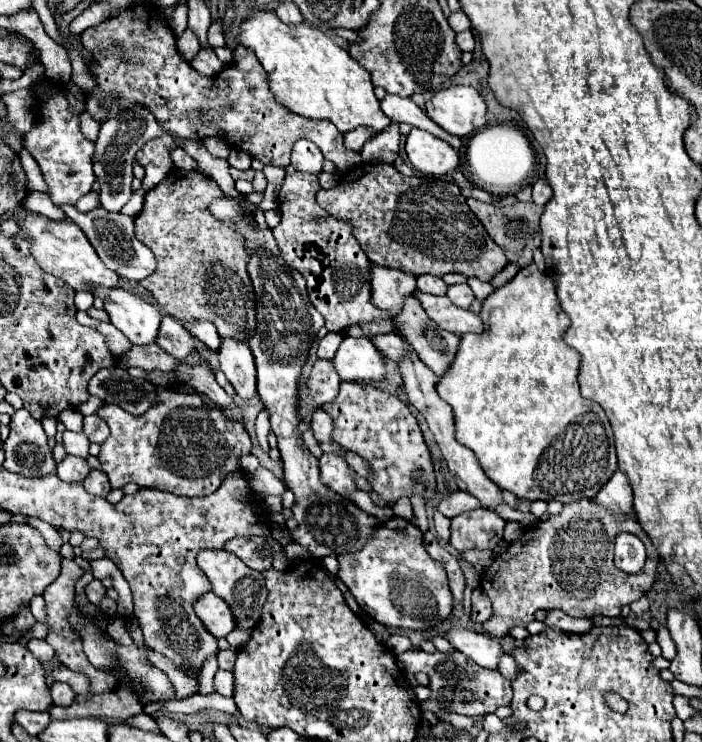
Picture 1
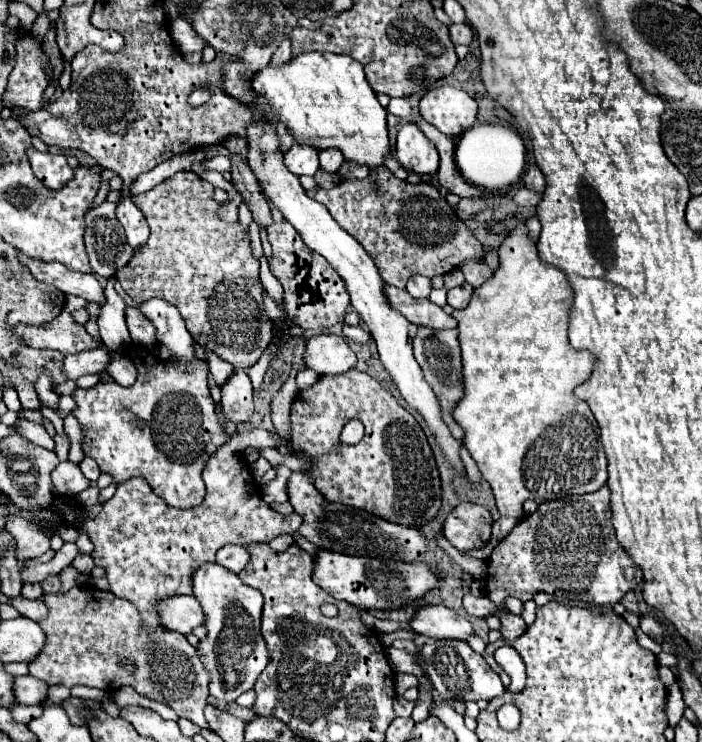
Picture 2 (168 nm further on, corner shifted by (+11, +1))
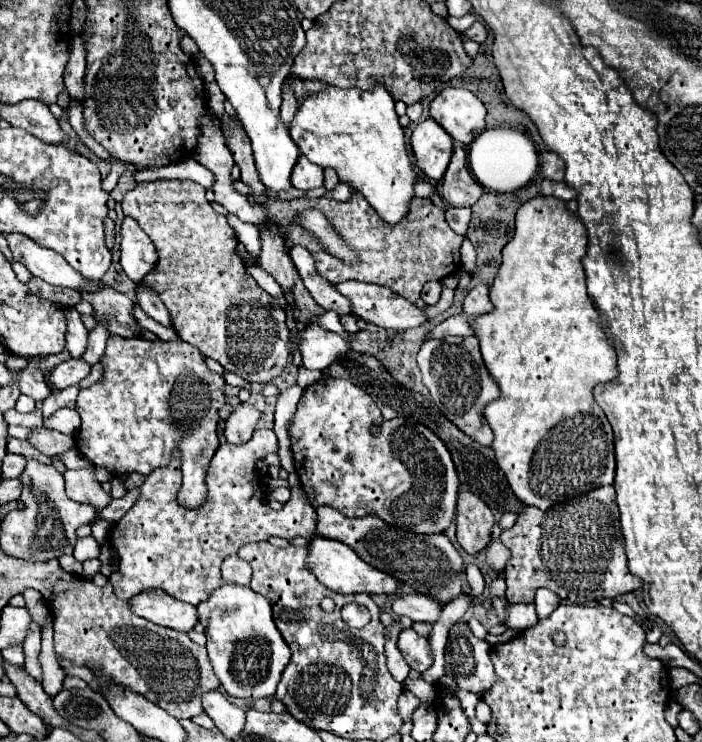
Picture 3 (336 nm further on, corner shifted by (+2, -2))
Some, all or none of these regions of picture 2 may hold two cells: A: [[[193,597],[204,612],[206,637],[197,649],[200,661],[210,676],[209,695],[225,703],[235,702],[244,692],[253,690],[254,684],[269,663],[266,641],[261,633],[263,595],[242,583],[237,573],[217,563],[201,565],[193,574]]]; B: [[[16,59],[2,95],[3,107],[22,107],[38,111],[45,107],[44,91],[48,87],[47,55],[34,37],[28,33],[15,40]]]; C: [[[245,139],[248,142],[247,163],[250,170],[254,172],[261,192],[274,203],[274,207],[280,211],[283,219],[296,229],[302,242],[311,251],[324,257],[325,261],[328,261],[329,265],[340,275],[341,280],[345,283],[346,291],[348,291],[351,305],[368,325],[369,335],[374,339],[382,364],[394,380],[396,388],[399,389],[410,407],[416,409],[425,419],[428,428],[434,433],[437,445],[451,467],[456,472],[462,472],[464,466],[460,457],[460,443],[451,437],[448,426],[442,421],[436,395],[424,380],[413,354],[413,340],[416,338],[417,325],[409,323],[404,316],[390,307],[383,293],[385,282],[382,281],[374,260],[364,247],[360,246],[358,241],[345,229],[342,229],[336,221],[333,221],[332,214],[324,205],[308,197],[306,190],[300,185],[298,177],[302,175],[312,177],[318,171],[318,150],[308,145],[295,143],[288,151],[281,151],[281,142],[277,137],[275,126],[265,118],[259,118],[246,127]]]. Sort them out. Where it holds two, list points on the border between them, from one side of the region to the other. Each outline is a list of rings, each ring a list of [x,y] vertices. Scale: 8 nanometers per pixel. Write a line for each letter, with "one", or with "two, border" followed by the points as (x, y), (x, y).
A: one
B: one
C: two, border (284, 152), (283, 163), (297, 177)

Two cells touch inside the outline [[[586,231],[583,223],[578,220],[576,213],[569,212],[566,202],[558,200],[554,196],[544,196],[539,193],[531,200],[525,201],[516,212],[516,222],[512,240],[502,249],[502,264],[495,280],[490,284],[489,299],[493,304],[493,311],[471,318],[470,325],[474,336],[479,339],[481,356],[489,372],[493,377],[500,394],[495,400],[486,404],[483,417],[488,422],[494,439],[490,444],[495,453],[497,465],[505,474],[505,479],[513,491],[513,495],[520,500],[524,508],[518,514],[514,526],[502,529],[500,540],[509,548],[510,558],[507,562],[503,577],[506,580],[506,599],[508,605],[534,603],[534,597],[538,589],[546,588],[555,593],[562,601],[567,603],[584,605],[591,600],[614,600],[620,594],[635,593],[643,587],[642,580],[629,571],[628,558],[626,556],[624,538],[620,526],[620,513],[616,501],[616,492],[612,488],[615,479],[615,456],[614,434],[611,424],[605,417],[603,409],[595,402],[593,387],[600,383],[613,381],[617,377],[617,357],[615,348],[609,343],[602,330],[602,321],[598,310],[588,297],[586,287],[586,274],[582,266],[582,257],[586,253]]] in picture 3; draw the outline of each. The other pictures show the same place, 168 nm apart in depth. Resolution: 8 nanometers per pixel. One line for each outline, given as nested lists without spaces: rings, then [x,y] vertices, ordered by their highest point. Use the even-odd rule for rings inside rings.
[[[541,193],[531,198],[531,200],[525,201],[516,212],[512,240],[502,249],[502,264],[499,267],[497,276],[495,276],[495,280],[490,284],[489,299],[493,304],[493,311],[474,316],[470,321],[474,336],[479,339],[480,352],[485,368],[487,368],[487,372],[493,377],[500,390],[499,397],[486,404],[483,410],[483,417],[494,434],[490,447],[495,453],[497,465],[505,474],[505,479],[507,479],[507,483],[517,500],[520,500],[523,505],[535,506],[543,511],[552,508],[554,504],[565,503],[565,501],[588,494],[595,488],[612,485],[616,473],[613,429],[605,417],[603,409],[595,402],[592,391],[597,384],[613,381],[617,377],[617,357],[615,348],[603,333],[598,310],[588,297],[586,274],[582,266],[582,257],[586,253],[587,243],[585,226],[578,220],[576,213],[567,210],[566,202],[551,195],[541,195]]]
[[[612,485],[595,488],[581,497],[554,504],[545,511],[524,505],[514,526],[502,529],[500,535],[500,540],[510,551],[510,558],[503,573],[508,605],[534,603],[535,594],[541,588],[549,589],[561,601],[567,600],[567,603],[578,605],[603,598],[614,600],[620,594],[635,593],[642,588],[641,578],[629,571],[619,518],[616,492]]]

